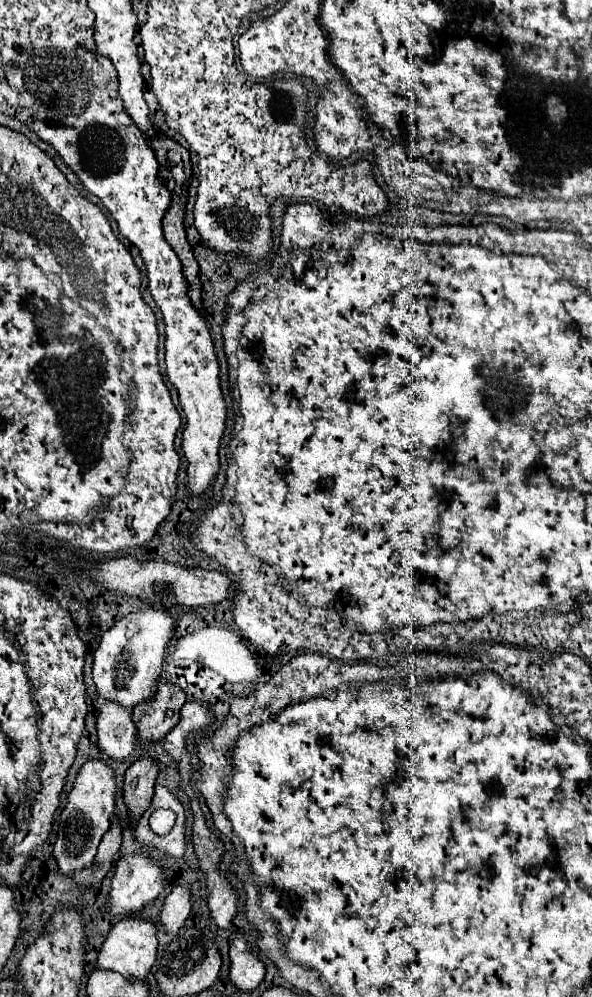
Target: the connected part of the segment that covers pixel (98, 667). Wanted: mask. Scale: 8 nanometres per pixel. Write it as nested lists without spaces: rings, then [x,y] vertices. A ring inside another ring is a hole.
[[[155,602],[149,606],[151,610],[135,610],[115,622],[109,632],[103,634],[99,648],[95,650],[93,682],[101,698],[115,702],[119,700],[119,704],[127,708],[133,708],[135,704],[153,696],[165,660],[165,646],[173,638],[175,618],[169,614],[167,604]]]

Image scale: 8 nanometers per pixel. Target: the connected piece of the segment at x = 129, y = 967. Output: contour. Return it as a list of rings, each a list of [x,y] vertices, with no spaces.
[[[125,916],[123,920],[119,920],[101,952],[99,952],[99,958],[97,958],[97,968],[107,968],[107,970],[115,970],[123,976],[133,976],[133,978],[145,978],[155,962],[155,956],[157,956],[157,924],[151,922],[151,920],[145,920],[145,918],[139,918],[139,916]]]

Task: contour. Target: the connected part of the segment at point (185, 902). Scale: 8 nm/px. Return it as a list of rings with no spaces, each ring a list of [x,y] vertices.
[[[187,884],[175,886],[171,890],[171,894],[165,898],[159,920],[163,922],[163,926],[169,934],[175,934],[175,932],[179,932],[179,928],[183,926],[183,922],[187,920],[189,914],[191,914],[191,890],[189,890],[189,886]]]

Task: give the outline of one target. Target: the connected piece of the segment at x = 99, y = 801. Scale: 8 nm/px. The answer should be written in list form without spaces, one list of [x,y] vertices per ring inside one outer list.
[[[99,758],[87,760],[79,770],[75,778],[75,786],[67,796],[67,806],[63,808],[59,816],[61,832],[57,834],[53,856],[63,874],[73,874],[75,870],[81,870],[93,864],[97,846],[103,834],[111,826],[111,816],[115,810],[115,796],[117,796],[117,780],[115,780],[113,768],[105,760],[99,760]]]

